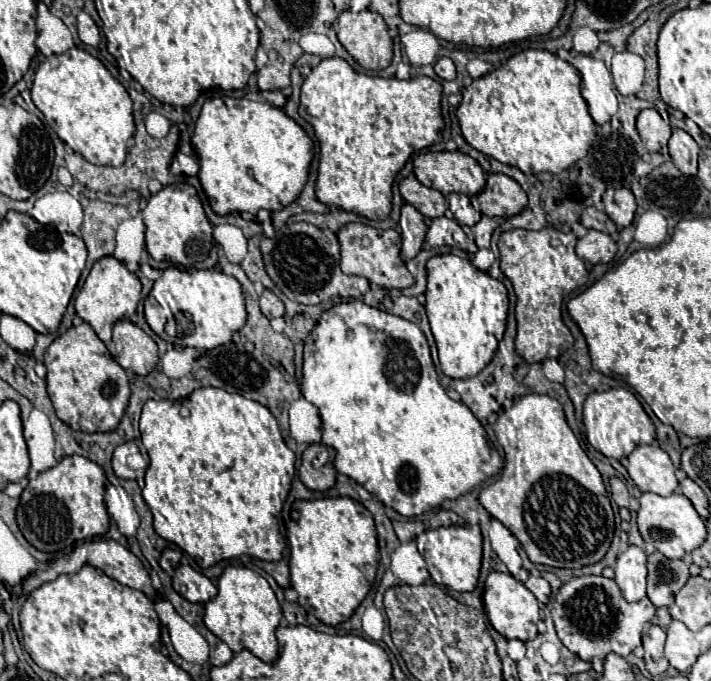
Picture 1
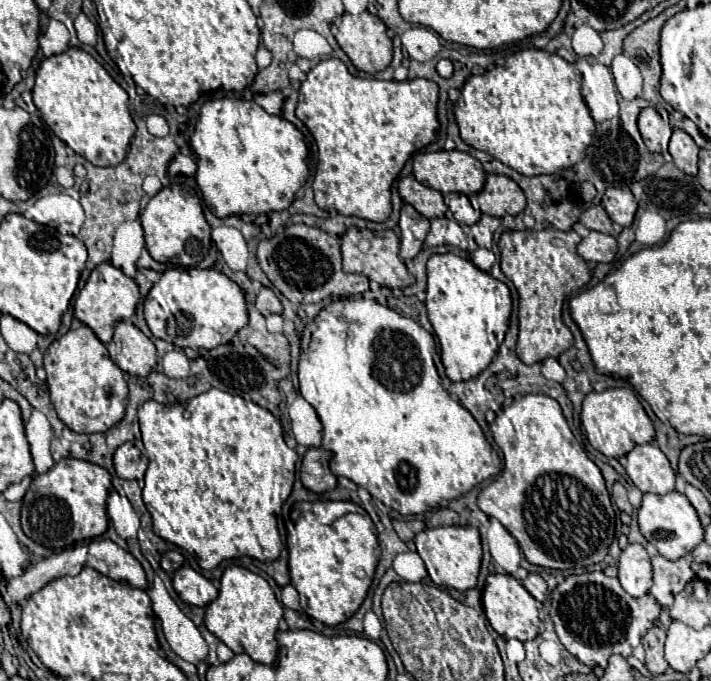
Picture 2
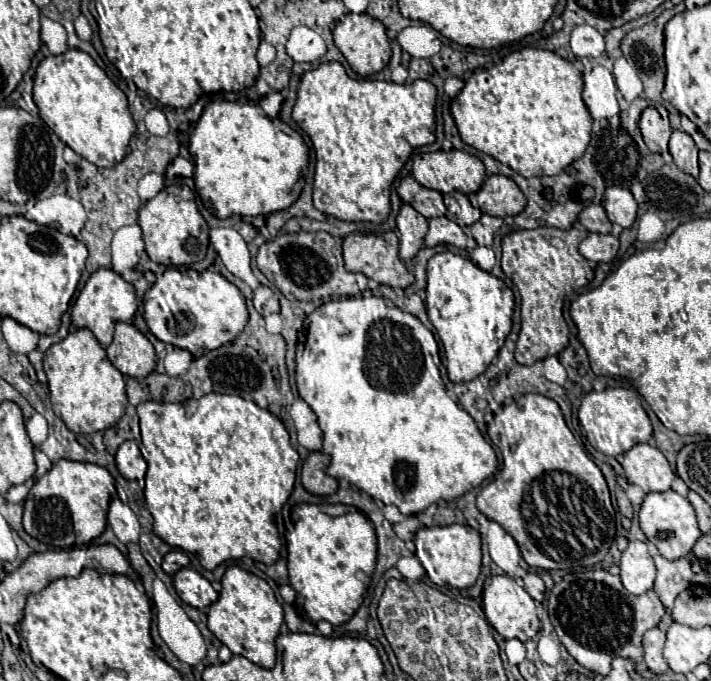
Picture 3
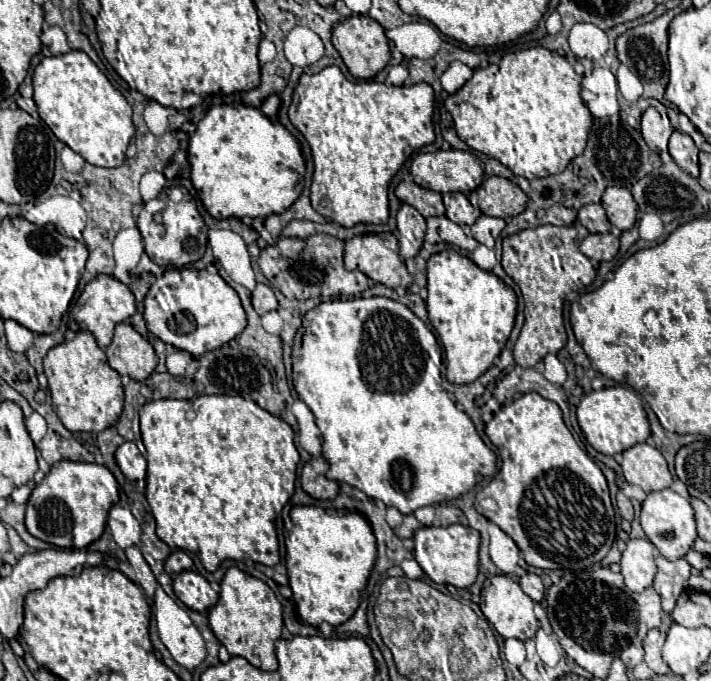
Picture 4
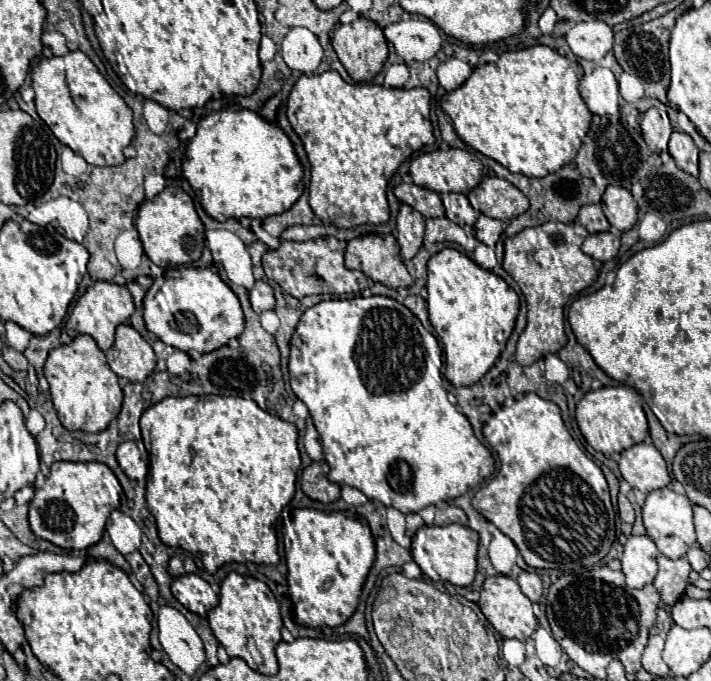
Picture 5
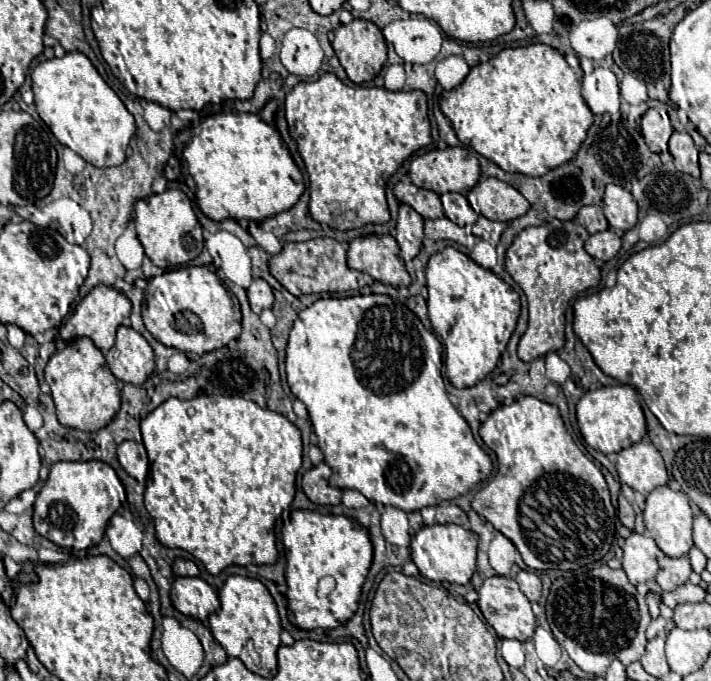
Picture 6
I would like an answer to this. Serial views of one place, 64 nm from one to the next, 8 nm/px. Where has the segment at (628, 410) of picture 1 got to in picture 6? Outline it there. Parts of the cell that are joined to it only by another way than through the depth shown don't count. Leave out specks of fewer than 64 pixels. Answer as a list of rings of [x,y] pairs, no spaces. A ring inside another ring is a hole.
[[[626,384],[602,386],[598,390],[586,392],[576,404],[576,416],[586,444],[602,454],[616,454],[640,442],[646,434],[646,420],[644,420],[638,392]]]

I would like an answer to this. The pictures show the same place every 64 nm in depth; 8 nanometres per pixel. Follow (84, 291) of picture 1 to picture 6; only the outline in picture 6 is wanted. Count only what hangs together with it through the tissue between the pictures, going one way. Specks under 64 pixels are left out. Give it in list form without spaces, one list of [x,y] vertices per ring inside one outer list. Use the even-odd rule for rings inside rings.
[[[96,286],[92,288],[92,292],[88,292],[80,302],[78,306],[74,308],[72,312],[72,320],[66,320],[62,330],[60,330],[60,338],[70,342],[74,338],[82,338],[82,336],[88,336],[96,348],[100,348],[102,352],[110,350],[114,340],[116,340],[116,328],[130,316],[130,310],[132,310],[132,302],[116,288],[112,286]]]

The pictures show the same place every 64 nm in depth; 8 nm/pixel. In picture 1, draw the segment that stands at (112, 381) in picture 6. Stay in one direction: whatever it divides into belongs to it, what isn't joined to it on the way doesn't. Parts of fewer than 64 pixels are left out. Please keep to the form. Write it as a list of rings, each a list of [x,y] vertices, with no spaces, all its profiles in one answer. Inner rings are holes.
[[[82,322],[58,336],[46,348],[44,364],[48,368],[48,396],[56,408],[58,418],[72,430],[112,432],[120,424],[130,398],[130,382],[124,368],[120,368],[120,364],[112,358],[90,324]]]

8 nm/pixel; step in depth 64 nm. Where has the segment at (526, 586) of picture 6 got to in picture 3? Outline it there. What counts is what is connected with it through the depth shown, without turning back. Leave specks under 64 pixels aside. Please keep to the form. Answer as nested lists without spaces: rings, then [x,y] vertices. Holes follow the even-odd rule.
[[[528,572],[528,574],[524,576],[524,590],[526,590],[536,602],[542,602],[542,600],[544,600],[546,588],[544,588],[544,582],[542,582],[542,578],[540,578],[538,574]]]

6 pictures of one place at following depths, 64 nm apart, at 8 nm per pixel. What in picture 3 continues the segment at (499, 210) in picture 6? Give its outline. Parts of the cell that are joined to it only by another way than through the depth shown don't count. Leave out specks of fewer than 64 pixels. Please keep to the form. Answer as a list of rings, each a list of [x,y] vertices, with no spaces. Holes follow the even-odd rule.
[[[502,174],[488,176],[482,188],[468,195],[468,198],[472,206],[480,209],[482,213],[498,218],[516,216],[526,206],[526,198],[522,190],[516,186],[514,180]]]

